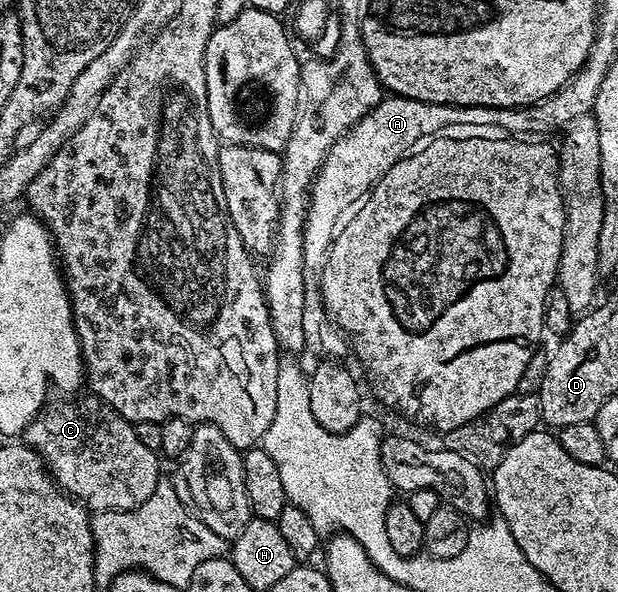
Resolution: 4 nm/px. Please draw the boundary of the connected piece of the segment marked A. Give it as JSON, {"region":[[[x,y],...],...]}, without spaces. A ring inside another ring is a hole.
{"region":[[[402,95],[382,98],[381,103],[363,116],[343,138],[335,140],[313,181],[303,229],[303,337],[308,354],[333,357],[336,356],[333,355],[336,351],[341,351],[344,347],[346,350],[347,347],[346,336],[336,323],[330,321],[329,313],[325,310],[319,282],[329,244],[333,242],[334,234],[342,222],[341,214],[360,204],[373,190],[373,184],[387,173],[387,169],[404,159],[422,140],[440,136],[444,127],[453,125],[473,127],[469,129],[497,127],[513,135],[545,135],[563,129],[560,123],[537,123],[537,119],[533,119],[533,106],[455,107],[450,103],[424,103],[404,99]]]}

